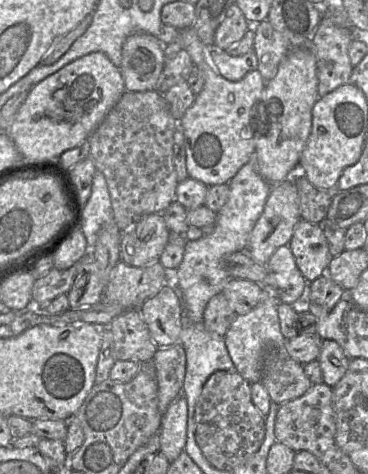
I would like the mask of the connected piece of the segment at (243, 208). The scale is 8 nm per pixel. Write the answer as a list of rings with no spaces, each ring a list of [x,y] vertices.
[[[253,162],[243,165],[228,183],[226,203],[217,213],[216,227],[212,234],[200,239],[186,241],[184,255],[178,268],[171,272],[171,280],[178,288],[178,295],[185,305],[185,314],[194,324],[202,324],[205,307],[209,300],[232,279],[222,267],[222,258],[233,252],[246,252],[252,230],[260,218],[271,190]]]

